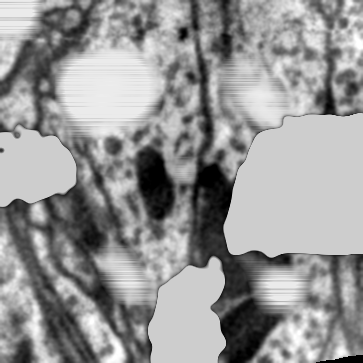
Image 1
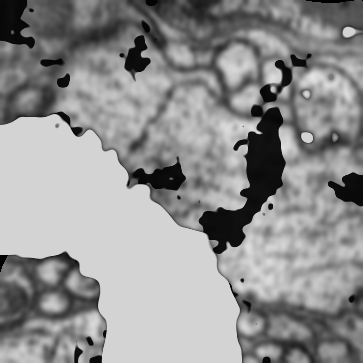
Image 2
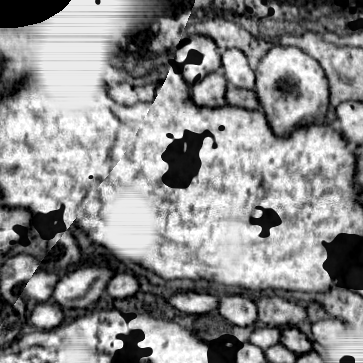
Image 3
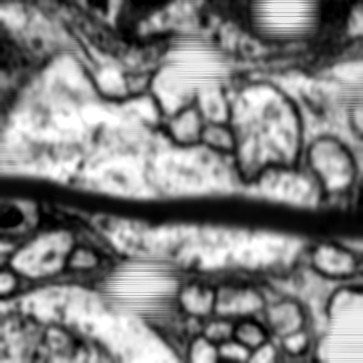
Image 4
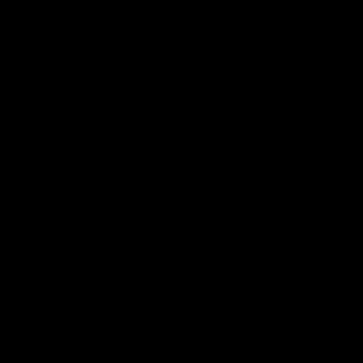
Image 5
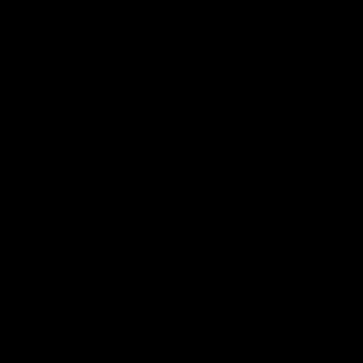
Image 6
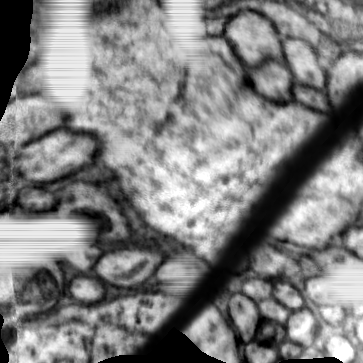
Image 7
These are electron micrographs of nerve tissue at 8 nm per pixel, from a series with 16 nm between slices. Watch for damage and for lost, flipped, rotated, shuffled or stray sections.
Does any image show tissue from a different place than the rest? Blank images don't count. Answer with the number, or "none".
1

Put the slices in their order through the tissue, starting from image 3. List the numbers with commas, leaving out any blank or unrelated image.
3, 7, 2, 4

